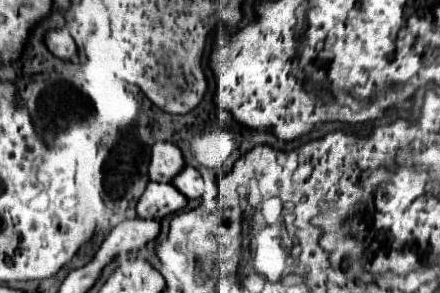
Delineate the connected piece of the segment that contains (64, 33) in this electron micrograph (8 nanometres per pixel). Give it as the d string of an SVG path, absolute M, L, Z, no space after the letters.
M66 28L48 30L44 42L46 42L48 50L62 60L70 60L76 56L76 44L74 44L74 40Z

